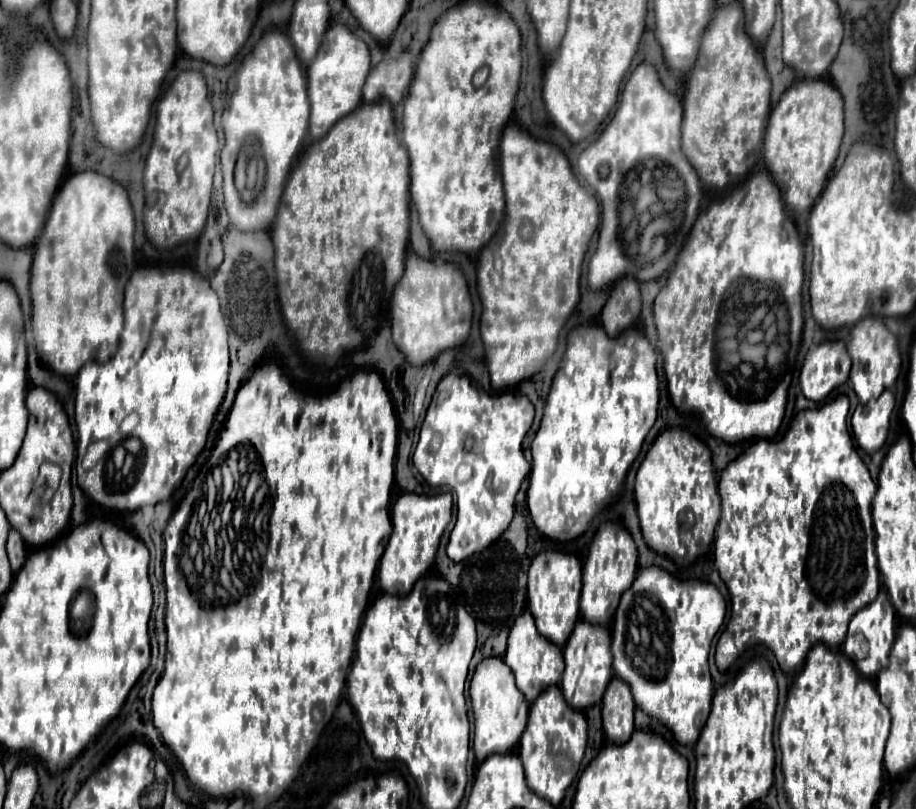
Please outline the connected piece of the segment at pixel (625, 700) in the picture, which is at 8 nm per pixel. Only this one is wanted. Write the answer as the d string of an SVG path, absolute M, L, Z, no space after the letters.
M613 677L603 695L603 729L611 743L625 743L633 733L633 693L625 681Z

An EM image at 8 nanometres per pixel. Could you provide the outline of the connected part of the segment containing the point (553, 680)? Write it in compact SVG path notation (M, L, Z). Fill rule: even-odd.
M523 611L521 617L517 617L517 621L513 623L513 629L507 641L507 651L505 651L505 663L511 667L517 687L521 689L527 701L533 701L545 687L557 685L563 669L561 647L553 645L551 641L545 641L545 637L537 633L537 627L533 625L533 615L529 611Z

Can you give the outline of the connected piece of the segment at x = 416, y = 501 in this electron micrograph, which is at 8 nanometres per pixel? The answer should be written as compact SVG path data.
M401 493L391 509L393 533L385 547L385 553L379 561L379 585L389 595L407 595L413 583L433 565L439 539L451 521L453 499L451 493L439 495L417 495Z

